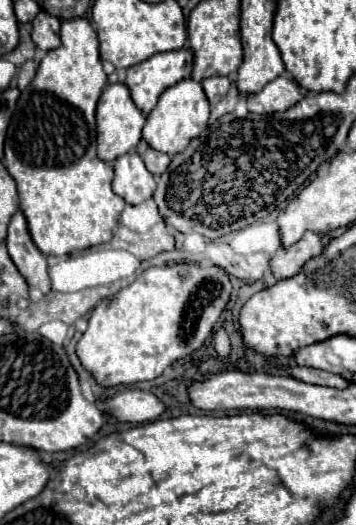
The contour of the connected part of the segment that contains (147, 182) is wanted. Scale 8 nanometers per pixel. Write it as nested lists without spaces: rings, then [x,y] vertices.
[[[127,152],[115,160],[115,178],[113,190],[127,204],[141,204],[149,200],[155,192],[155,178],[145,168],[141,156],[137,152]]]

